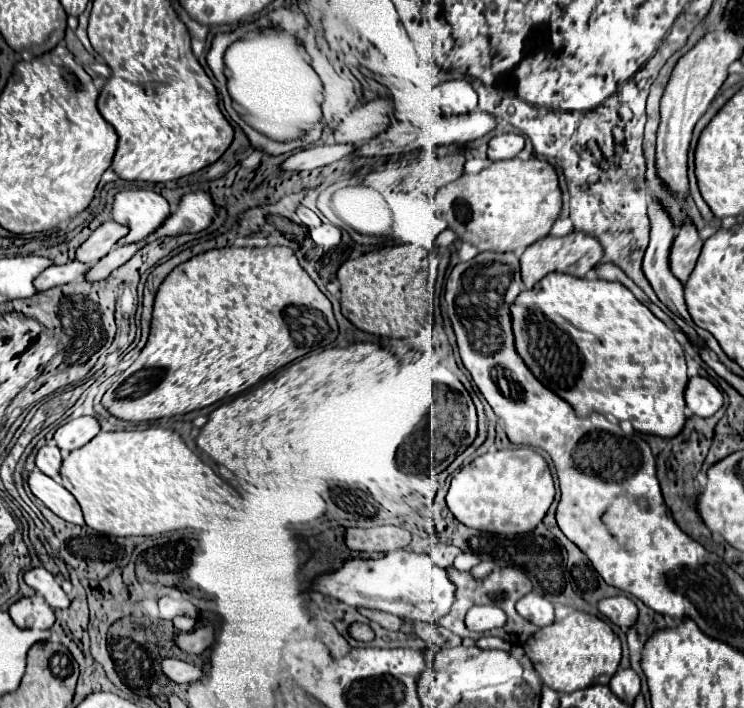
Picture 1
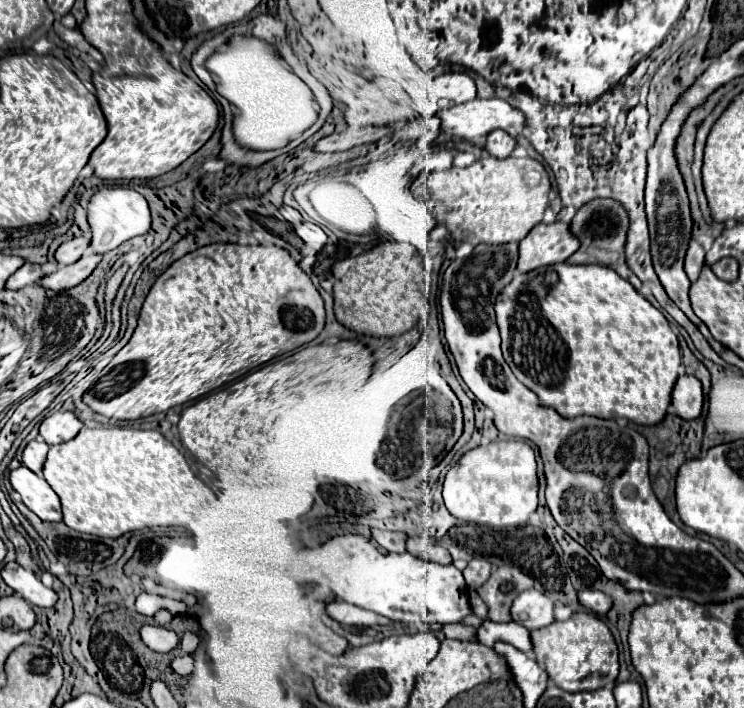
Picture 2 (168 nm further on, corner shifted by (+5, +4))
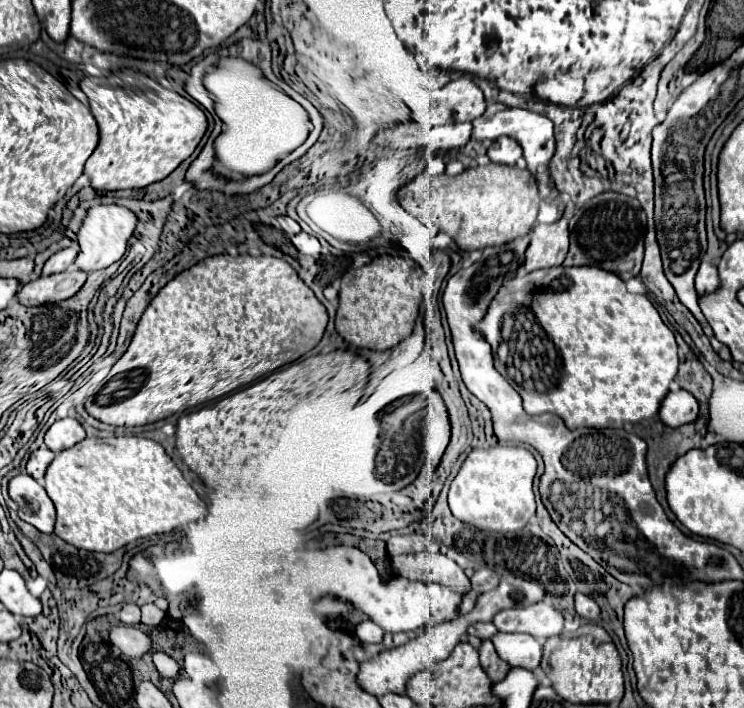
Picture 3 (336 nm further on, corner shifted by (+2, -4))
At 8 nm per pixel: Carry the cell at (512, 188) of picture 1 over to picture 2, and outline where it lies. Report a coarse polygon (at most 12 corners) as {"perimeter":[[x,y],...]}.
{"perimeter":[[532,158],[430,172],[456,242],[520,242],[548,206]]}

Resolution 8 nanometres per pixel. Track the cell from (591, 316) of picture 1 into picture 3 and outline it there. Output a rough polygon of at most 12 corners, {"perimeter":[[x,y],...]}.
{"perimeter":[[601,268],[517,276],[477,332],[529,414],[659,414],[675,336]]}

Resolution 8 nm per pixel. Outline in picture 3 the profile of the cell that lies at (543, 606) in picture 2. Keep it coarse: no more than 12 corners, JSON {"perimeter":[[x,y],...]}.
{"perimeter":[[547,602],[501,610],[499,632],[547,640],[563,630],[563,614]]}

